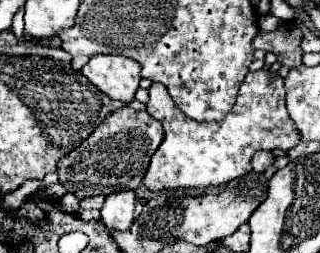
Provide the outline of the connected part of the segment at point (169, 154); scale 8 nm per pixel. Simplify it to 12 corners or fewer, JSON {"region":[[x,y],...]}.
{"region":[[248,72],[216,122],[188,118],[162,84],[150,192],[208,188],[252,170],[256,150],[300,138],[284,80]]}

